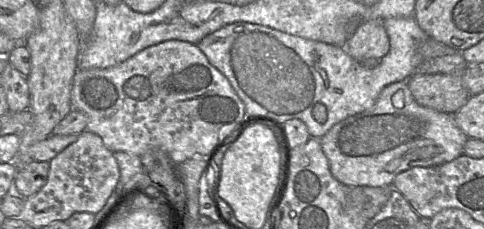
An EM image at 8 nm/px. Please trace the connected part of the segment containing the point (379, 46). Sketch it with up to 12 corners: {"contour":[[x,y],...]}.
{"contour":[[381,20],[363,21],[345,45],[360,62],[390,49]]}

